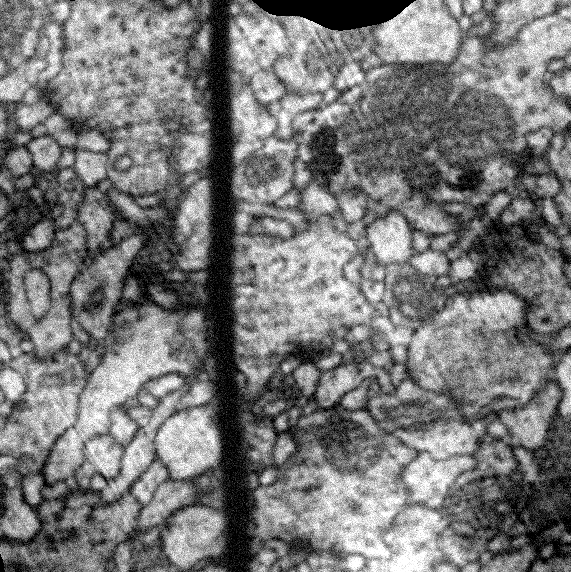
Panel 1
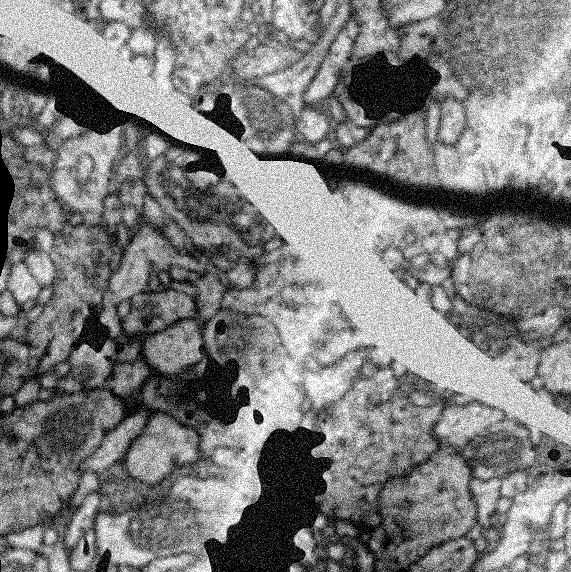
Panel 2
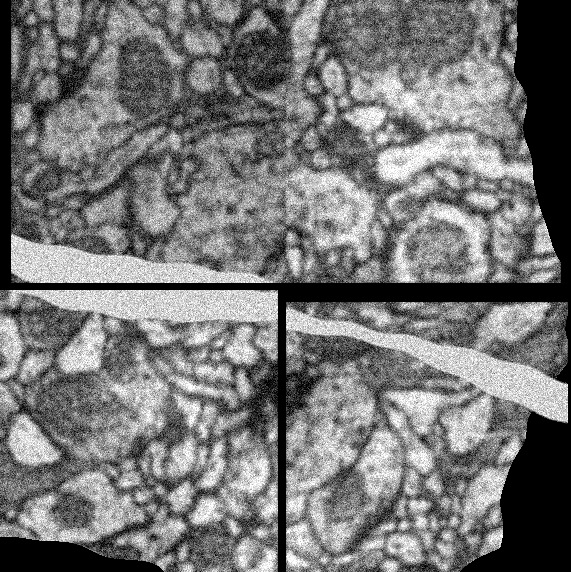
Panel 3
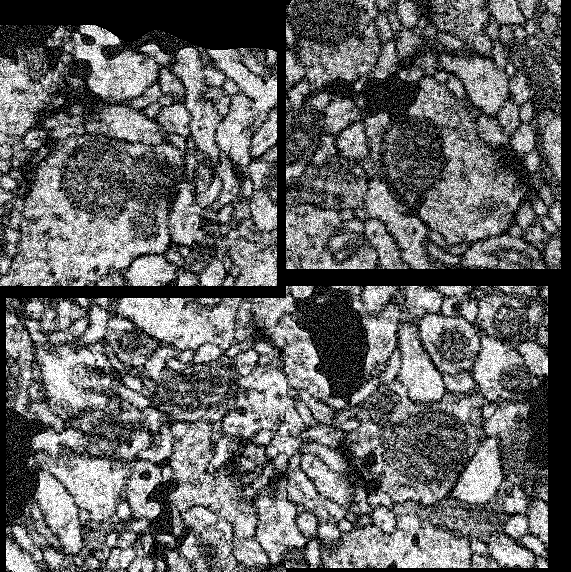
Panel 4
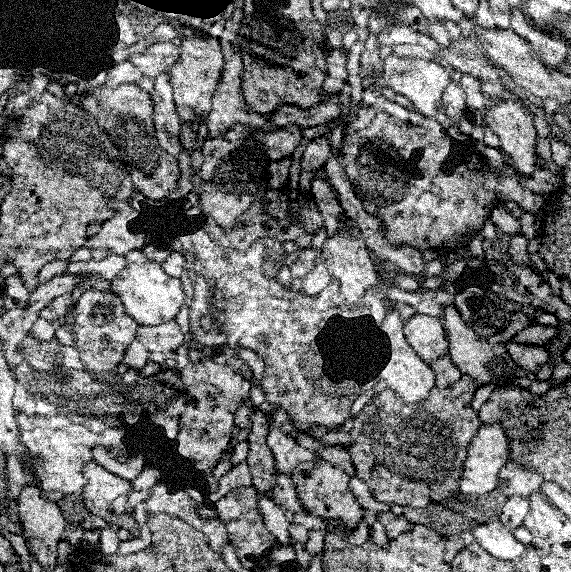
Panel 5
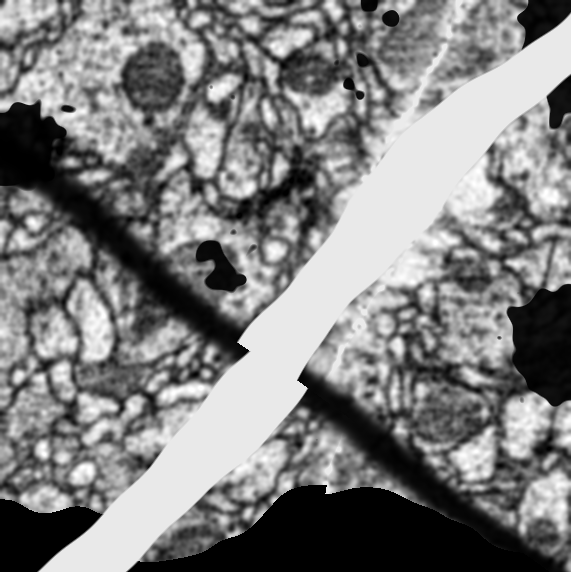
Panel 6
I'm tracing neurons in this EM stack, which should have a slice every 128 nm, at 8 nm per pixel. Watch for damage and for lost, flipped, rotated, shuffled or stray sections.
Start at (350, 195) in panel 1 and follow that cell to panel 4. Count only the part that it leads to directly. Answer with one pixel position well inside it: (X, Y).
(188, 222)

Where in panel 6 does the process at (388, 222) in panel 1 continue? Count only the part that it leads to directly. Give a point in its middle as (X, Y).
(471, 198)

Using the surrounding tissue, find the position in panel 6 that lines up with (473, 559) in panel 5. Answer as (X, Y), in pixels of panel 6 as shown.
(100, 430)

